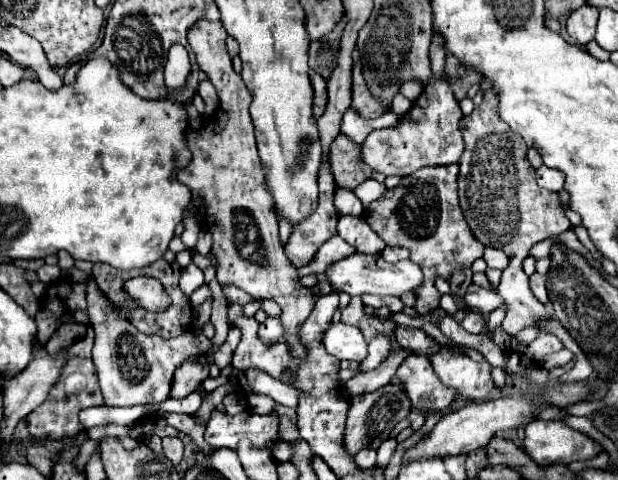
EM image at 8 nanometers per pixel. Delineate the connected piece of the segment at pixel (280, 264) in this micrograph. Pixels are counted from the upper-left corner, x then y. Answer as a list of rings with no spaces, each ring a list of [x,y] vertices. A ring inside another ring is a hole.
[[[196,21],[190,27],[190,47],[196,53],[200,69],[218,91],[220,109],[198,133],[188,133],[192,161],[186,169],[178,171],[178,181],[190,187],[192,199],[200,199],[206,205],[204,227],[214,237],[212,251],[218,259],[216,277],[220,285],[236,285],[252,297],[276,301],[282,307],[282,341],[292,345],[294,357],[304,357],[306,349],[298,341],[298,329],[312,313],[316,293],[300,283],[298,269],[290,265],[290,259],[284,255],[284,247],[278,237],[278,215],[274,215],[274,199],[266,189],[254,127],[248,113],[252,95],[242,77],[232,69],[232,57],[226,51],[226,37],[228,33],[220,21]]]

